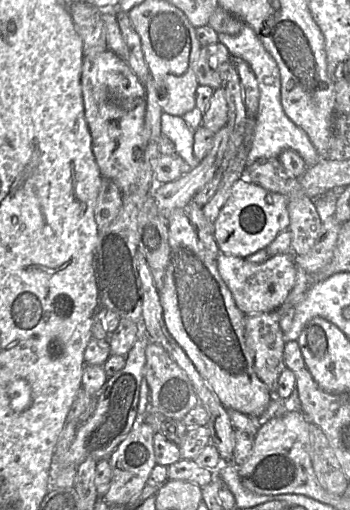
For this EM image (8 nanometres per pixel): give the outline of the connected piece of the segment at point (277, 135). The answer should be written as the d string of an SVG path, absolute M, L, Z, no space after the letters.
M243 24L237 36L219 33L218 41L229 50L233 60L241 59L250 65L259 85L259 110L256 116L253 140L247 157L247 166L262 158L278 158L287 149L296 151L308 168L316 166L320 161L320 156L307 133L295 125L285 114L281 103L281 76L279 67L274 58L265 49L254 30L249 25Z

